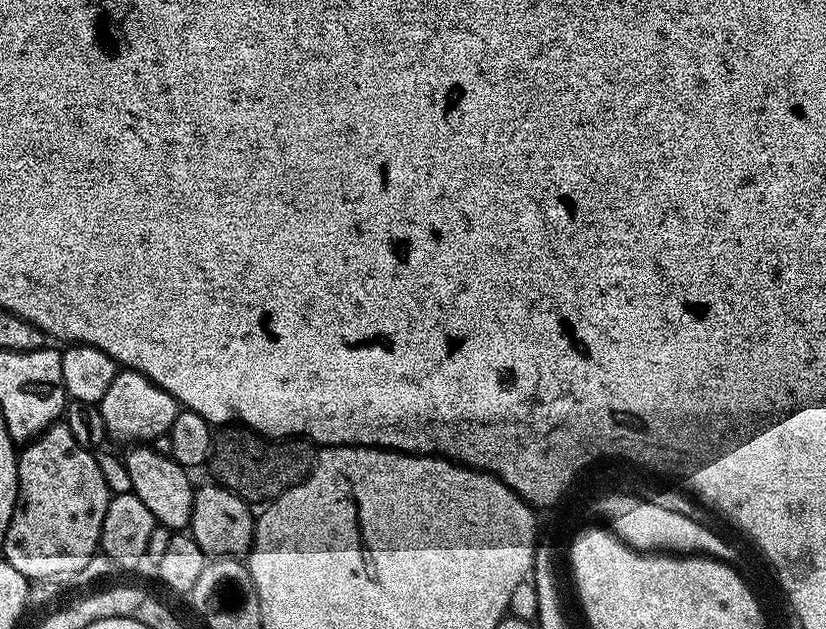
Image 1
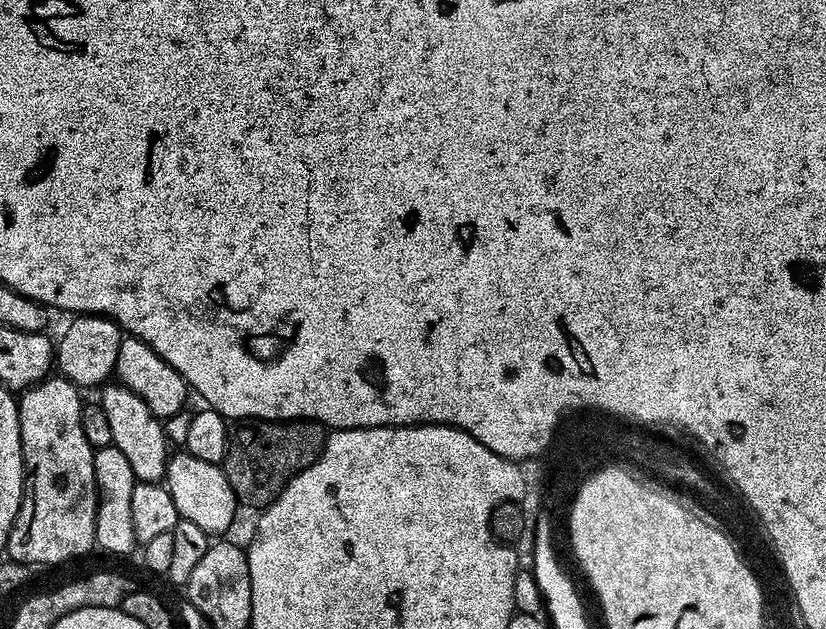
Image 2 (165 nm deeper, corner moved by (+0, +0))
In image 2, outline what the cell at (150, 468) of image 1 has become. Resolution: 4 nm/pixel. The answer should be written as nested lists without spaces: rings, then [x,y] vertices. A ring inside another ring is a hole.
[[[119,382],[105,383],[100,394],[98,405],[105,412],[110,424],[111,445],[117,447],[130,462],[135,479],[145,484],[163,481],[170,455],[170,445],[164,437],[163,423],[150,410],[150,406],[146,406],[146,402],[138,398],[138,394],[134,394]]]

